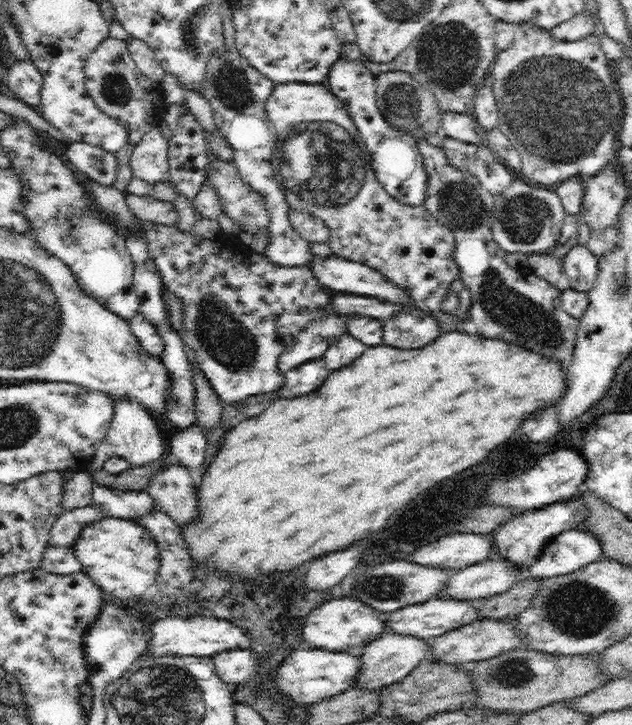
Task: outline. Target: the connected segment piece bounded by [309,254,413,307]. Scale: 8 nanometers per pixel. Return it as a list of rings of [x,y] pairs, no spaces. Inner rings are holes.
[[[312,255],[309,260],[309,267],[312,269],[314,276],[328,288],[341,292],[342,294],[350,293],[367,297],[376,297],[382,301],[392,303],[402,303],[412,306],[410,295],[401,288],[398,288],[393,282],[390,282],[381,272],[370,268],[364,263],[354,262],[336,255],[322,258]]]

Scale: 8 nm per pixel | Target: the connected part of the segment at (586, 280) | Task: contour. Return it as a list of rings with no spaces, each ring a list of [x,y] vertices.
[[[576,244],[564,257],[564,271],[572,289],[588,292],[596,286],[598,257],[587,245]]]

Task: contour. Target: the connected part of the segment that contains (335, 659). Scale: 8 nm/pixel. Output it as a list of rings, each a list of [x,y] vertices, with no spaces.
[[[300,648],[286,656],[286,660],[278,665],[274,683],[279,692],[296,704],[307,704],[342,694],[353,686],[362,666],[361,656],[352,656],[347,652],[332,652],[323,648]]]

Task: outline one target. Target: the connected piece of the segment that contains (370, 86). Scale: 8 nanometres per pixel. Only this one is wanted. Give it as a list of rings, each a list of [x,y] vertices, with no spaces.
[[[340,58],[332,64],[325,82],[330,84],[330,92],[345,104],[349,117],[371,152],[371,165],[377,181],[396,200],[408,205],[423,206],[428,175],[424,171],[419,144],[410,133],[394,128],[383,117],[377,105],[376,77],[366,65]]]

